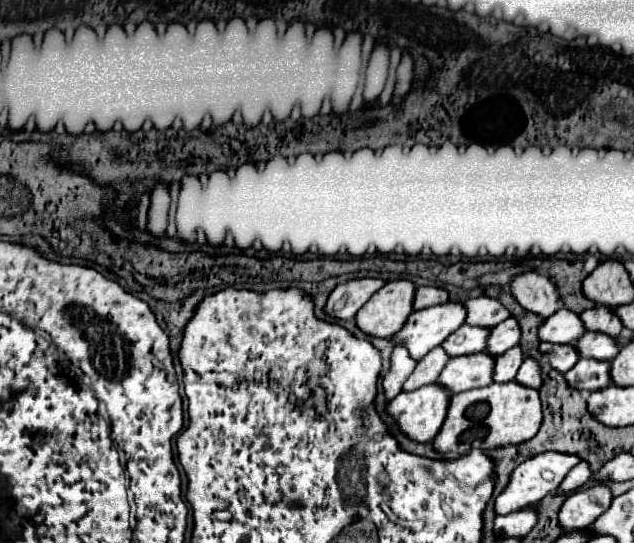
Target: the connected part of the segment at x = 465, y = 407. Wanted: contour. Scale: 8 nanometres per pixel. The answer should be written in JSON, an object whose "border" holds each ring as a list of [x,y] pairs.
{"border":[[[517,380],[503,384],[493,382],[491,386],[485,388],[453,394],[445,424],[435,436],[433,446],[435,450],[449,452],[453,456],[467,454],[473,448],[481,448],[481,450],[499,448],[505,444],[531,440],[539,432],[541,422],[543,422],[543,410],[541,410],[539,390],[523,386]]]}

